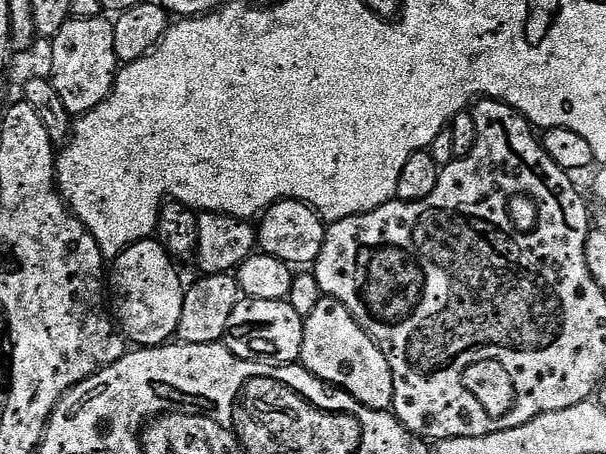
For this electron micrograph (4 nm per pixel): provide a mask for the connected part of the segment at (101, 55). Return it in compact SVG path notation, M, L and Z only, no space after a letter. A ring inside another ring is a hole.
M110 18L68 19L65 25L50 40L51 72L49 78L53 89L61 97L65 109L72 117L89 113L101 101L107 99L115 76L121 66L113 49L114 22Z

